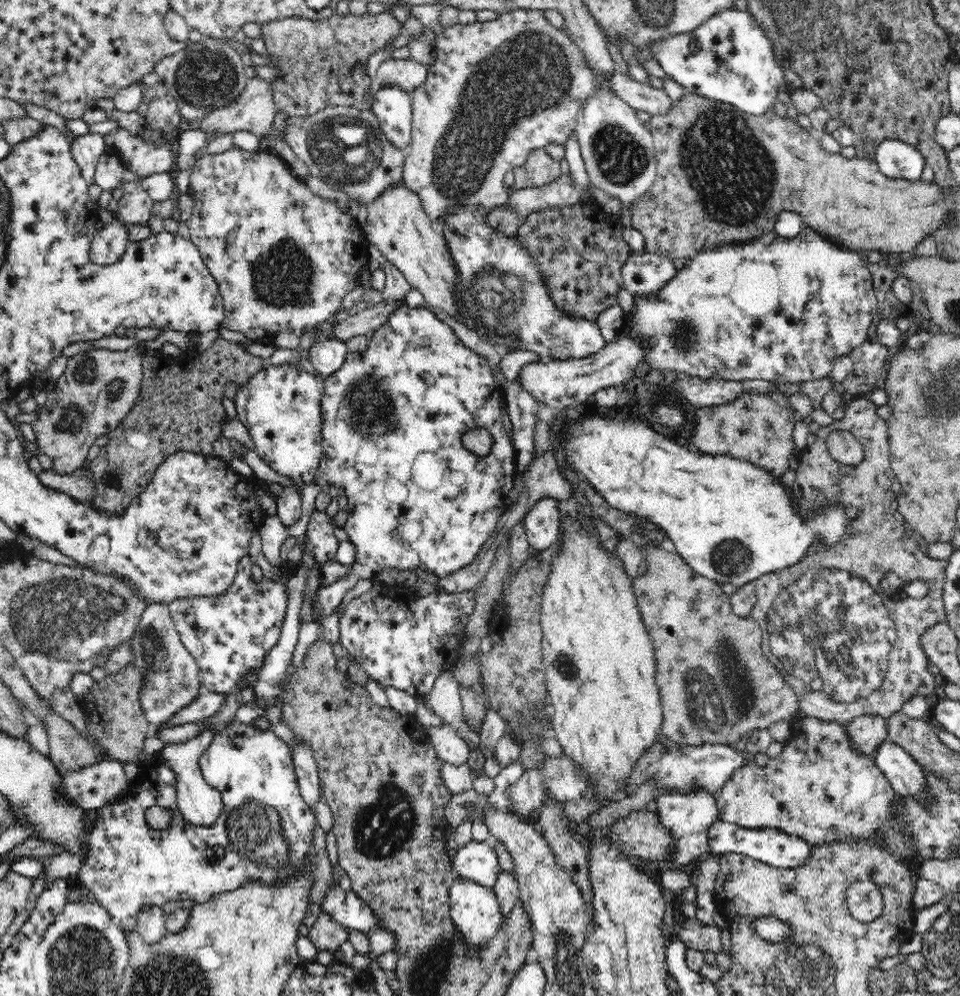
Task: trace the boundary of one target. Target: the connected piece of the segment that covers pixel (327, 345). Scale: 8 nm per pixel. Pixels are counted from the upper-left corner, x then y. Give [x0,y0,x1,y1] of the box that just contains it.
[308,339,352,377]

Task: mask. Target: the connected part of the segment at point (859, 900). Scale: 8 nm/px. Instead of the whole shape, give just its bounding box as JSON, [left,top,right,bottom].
[846,881,884,922]

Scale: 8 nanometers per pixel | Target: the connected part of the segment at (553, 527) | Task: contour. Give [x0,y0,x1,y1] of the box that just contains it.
[523,497,560,552]

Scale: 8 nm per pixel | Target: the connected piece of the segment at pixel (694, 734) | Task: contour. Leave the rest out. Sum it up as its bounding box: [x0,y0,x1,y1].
[633,545,798,746]

